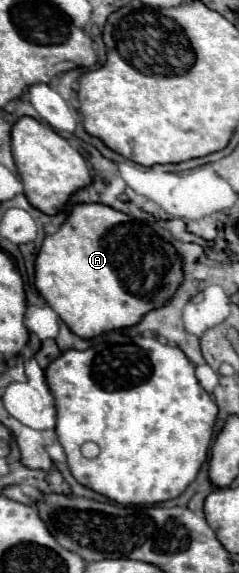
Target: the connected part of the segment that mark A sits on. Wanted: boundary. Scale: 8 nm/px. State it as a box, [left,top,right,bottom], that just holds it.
[36,203,184,339]

